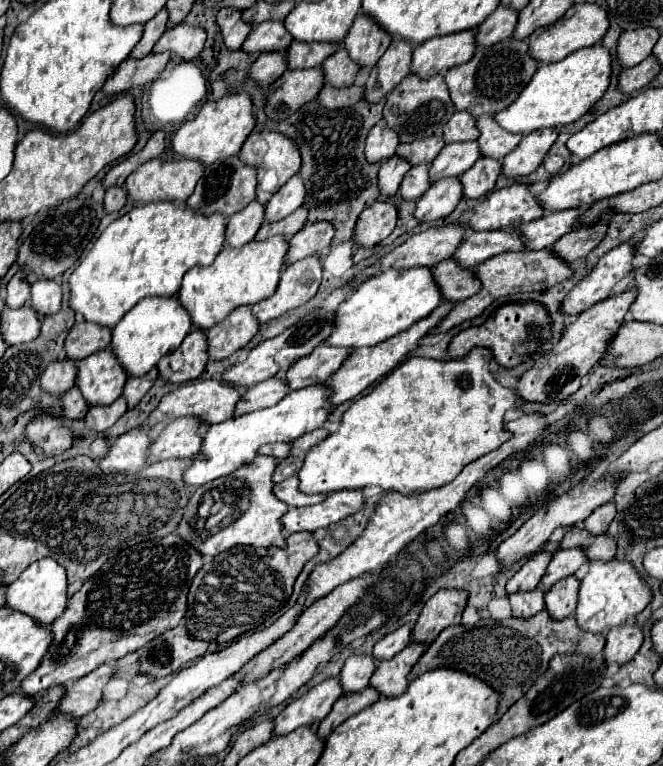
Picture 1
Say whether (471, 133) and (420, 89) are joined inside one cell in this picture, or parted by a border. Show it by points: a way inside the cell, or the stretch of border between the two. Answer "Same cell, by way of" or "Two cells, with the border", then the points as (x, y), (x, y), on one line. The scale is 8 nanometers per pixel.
Two cells, with the border (442, 134), (446, 122), (448, 122), (448, 120), (450, 120), (450, 118), (452, 118), (452, 116), (457, 111)

